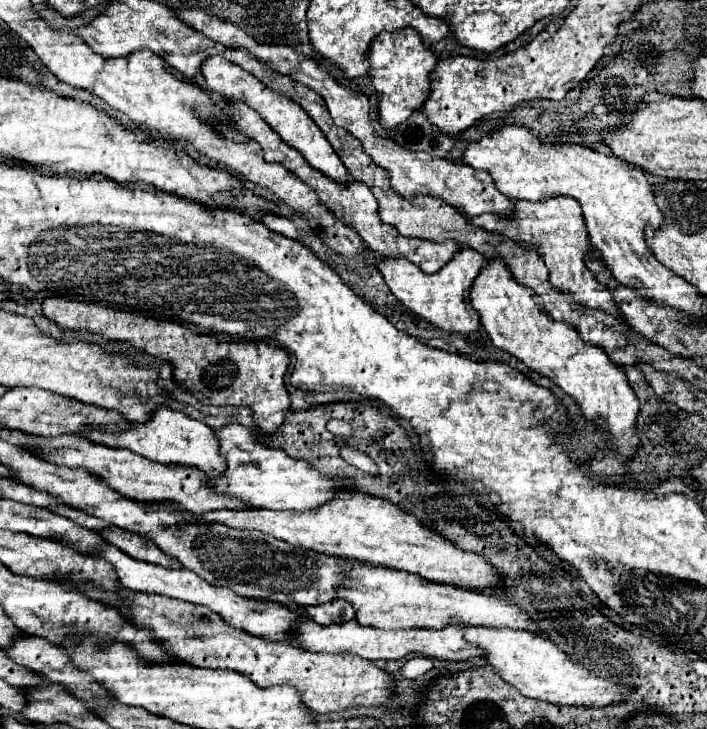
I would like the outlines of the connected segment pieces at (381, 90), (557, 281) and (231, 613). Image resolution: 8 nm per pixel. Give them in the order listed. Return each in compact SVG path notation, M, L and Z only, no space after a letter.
M414 28L384 32L370 46L370 78L378 94L378 116L384 128L394 128L420 110L430 96L430 72L436 66L436 56L424 46Z
M558 196L558 198L550 198L544 202L536 202L536 204L526 202L526 200L516 200L514 206L516 206L514 218L484 214L478 218L472 218L472 224L478 224L480 228L486 228L490 232L504 234L522 248L532 248L540 252L540 256L546 258L546 268L550 272L550 278L548 278L550 284L554 284L554 288L558 288L558 292L562 292L564 296L578 300L578 304L582 304L584 308L598 308L604 312L618 314L618 308L614 306L610 292L598 290L596 280L586 268L588 258L600 258L600 256L596 248L590 244L590 236L584 224L580 204L574 198Z
M112 544L102 546L102 552L94 552L94 558L102 558L102 560L110 562L114 572L118 574L120 584L124 584L124 588L128 588L128 590L162 594L168 598L176 598L176 600L184 600L184 602L192 602L192 604L202 604L202 606L210 608L212 612L220 614L230 626L242 628L254 636L266 636L268 640L276 640L276 642L284 640L286 632L290 630L290 624L294 624L300 616L300 614L290 612L282 604L256 604L250 598L242 598L242 596L230 592L228 588L214 588L212 584L206 584L206 580L202 580L198 574L190 572L188 568L170 570L170 568L158 568L158 564L134 560L132 556L124 554L120 548L116 548Z

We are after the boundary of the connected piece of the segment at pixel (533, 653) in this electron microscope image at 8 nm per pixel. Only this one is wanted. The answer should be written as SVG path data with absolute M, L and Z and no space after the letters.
M458 624L466 640L484 652L486 664L492 666L502 680L512 684L522 692L522 696L546 700L552 704L584 704L584 706L606 706L620 700L628 686L602 680L596 674L588 672L580 664L572 662L562 650L558 650L548 638L532 632L512 630L512 628L466 628Z

